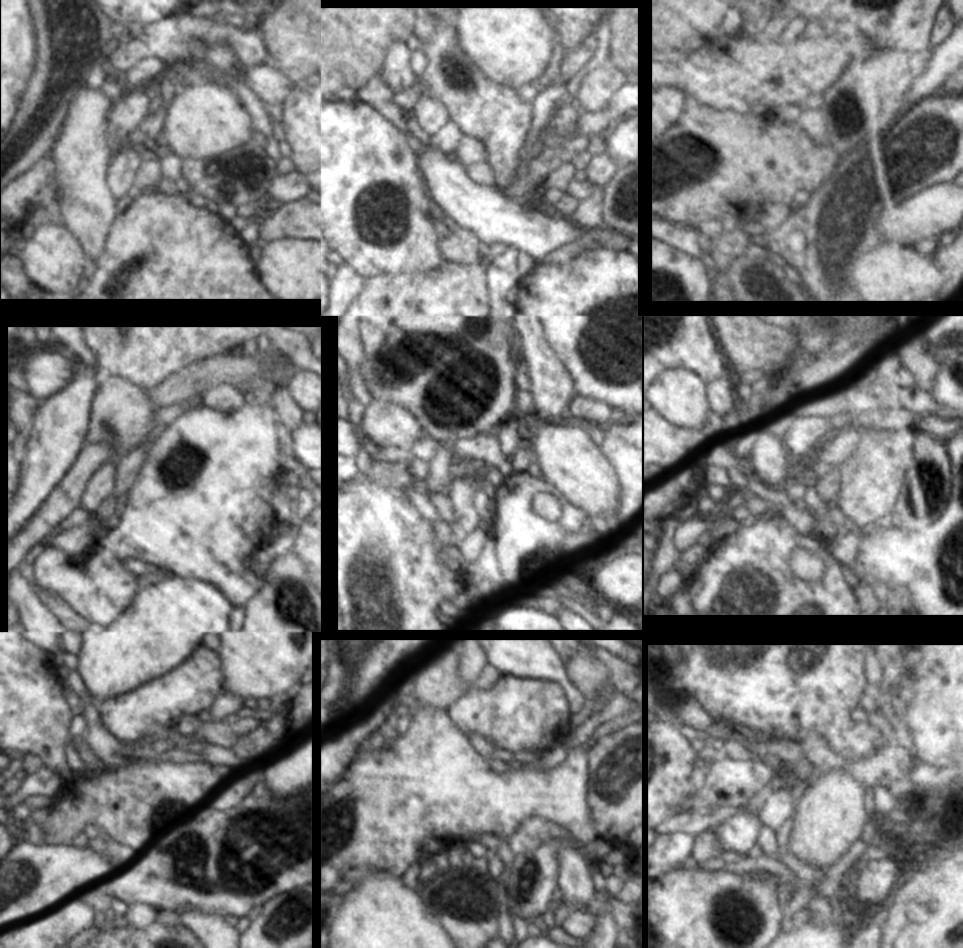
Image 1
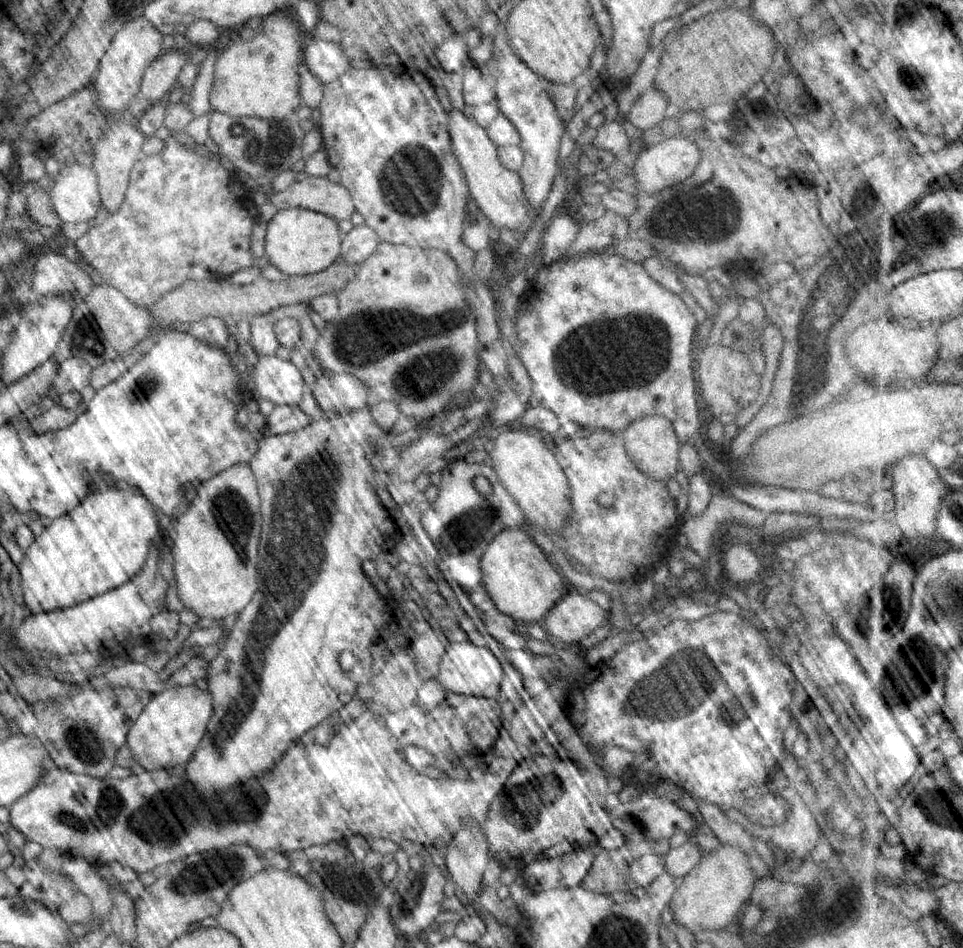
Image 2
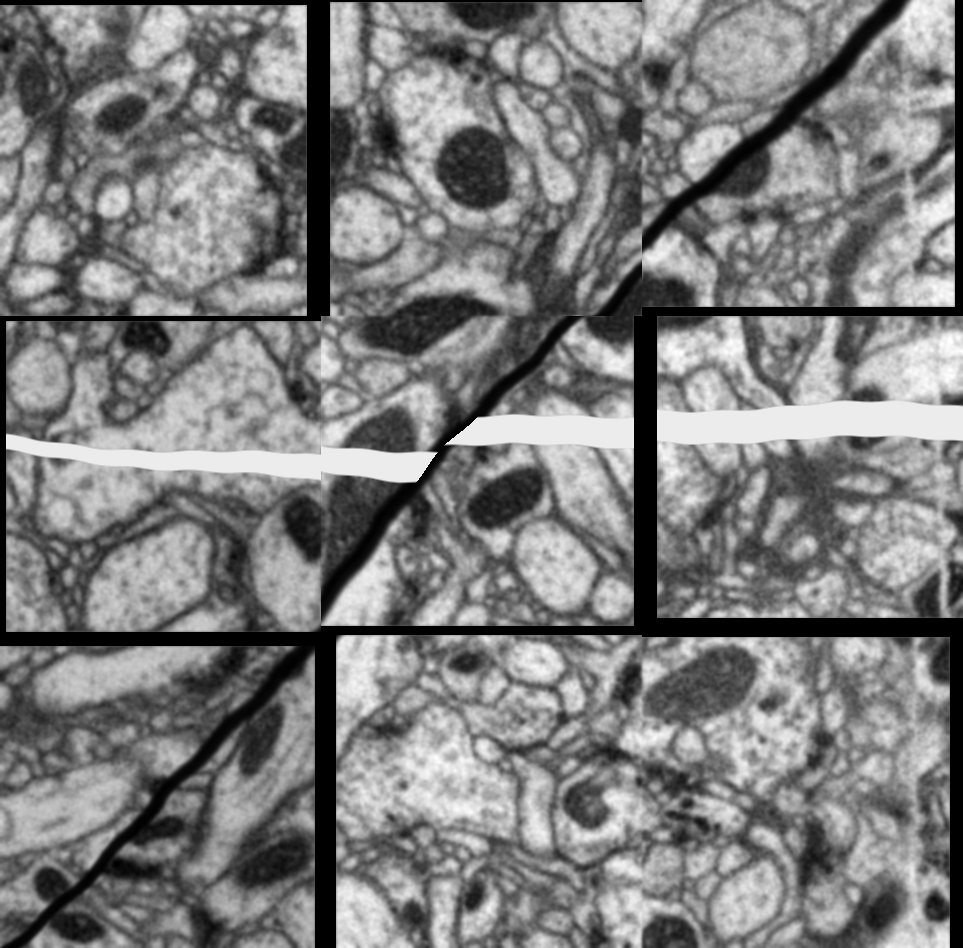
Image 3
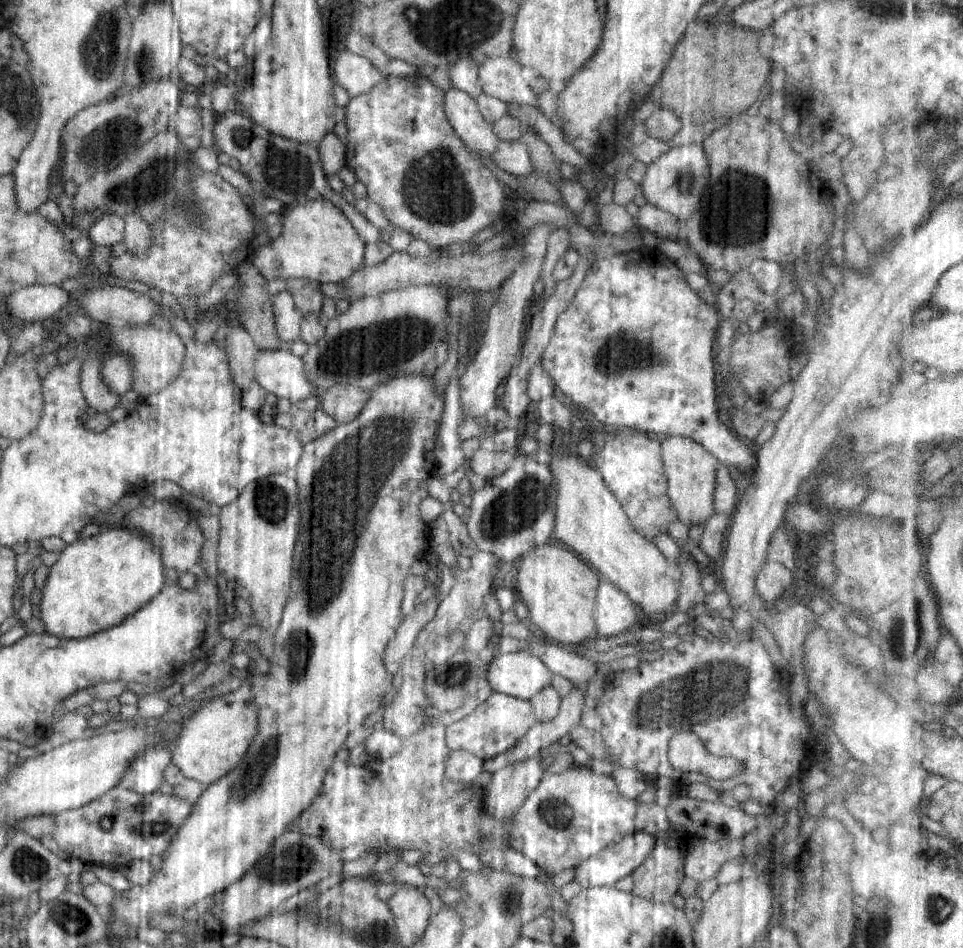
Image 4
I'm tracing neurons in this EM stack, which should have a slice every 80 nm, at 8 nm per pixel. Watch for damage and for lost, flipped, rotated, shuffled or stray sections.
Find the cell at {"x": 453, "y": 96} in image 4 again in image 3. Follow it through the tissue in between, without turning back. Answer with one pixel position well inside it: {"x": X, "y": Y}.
{"x": 558, "y": 184}

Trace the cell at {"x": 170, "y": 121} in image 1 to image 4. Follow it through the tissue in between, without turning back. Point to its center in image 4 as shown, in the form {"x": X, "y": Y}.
{"x": 289, "y": 92}

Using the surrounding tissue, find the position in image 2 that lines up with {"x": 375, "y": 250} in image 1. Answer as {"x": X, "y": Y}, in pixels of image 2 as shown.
{"x": 395, "y": 216}

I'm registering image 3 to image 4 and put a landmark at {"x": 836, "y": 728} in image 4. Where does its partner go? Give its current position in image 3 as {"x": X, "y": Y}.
{"x": 842, "y": 721}

